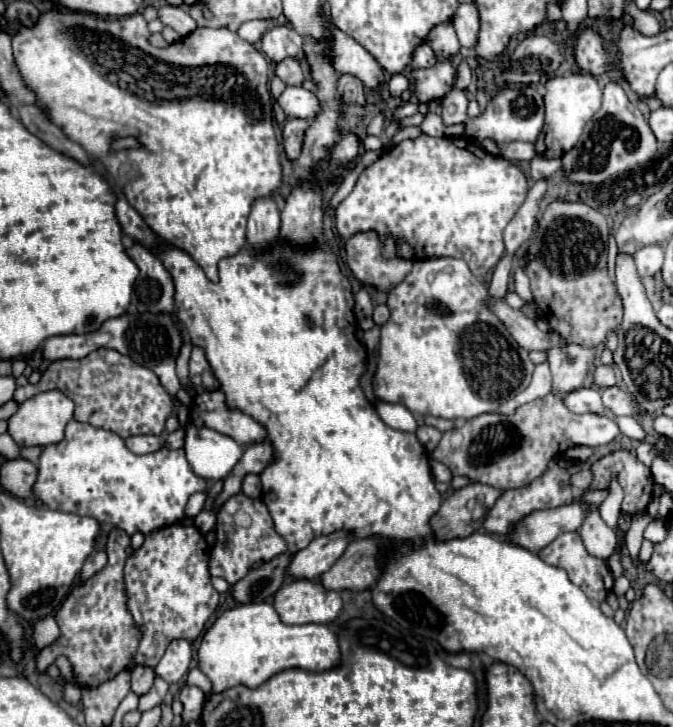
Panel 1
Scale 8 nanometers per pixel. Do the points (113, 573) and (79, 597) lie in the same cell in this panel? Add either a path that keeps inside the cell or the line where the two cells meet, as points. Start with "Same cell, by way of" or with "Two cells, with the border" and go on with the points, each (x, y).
Same cell, by way of (89, 585)

